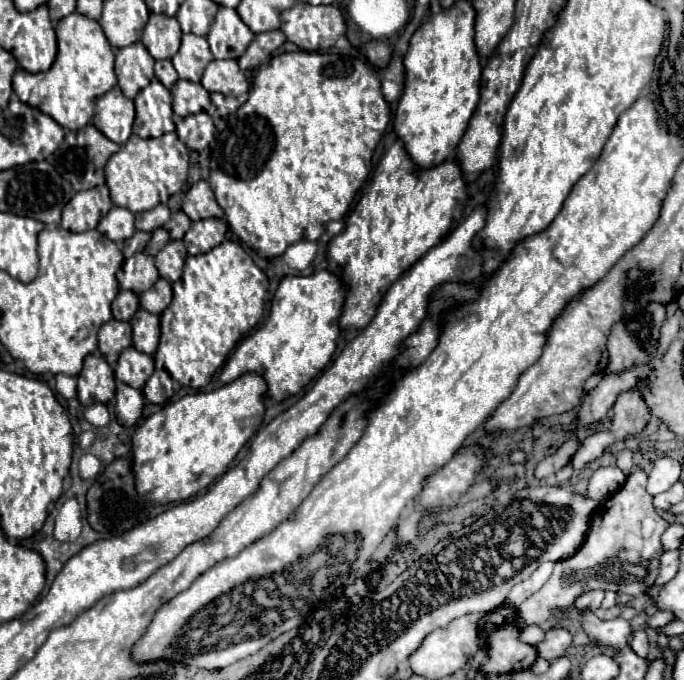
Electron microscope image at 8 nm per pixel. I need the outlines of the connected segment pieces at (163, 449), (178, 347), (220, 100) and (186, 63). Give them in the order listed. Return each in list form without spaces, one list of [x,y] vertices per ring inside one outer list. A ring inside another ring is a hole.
[[[243,374],[213,392],[187,394],[149,416],[131,438],[137,492],[153,504],[183,502],[223,476],[237,452],[263,422],[265,388],[265,380],[259,374]]]
[[[225,240],[205,254],[189,256],[183,268],[183,276],[173,282],[173,302],[161,314],[161,342],[155,352],[157,368],[165,368],[173,380],[189,388],[207,386],[213,374],[223,366],[235,344],[247,336],[263,316],[263,302],[269,288],[269,280],[241,244]]]
[[[212,93],[210,95],[211,102],[217,108],[221,117],[227,117],[228,115],[237,111],[237,109],[243,103],[243,100],[234,96],[225,96],[219,93]]]
[[[183,34],[181,48],[173,56],[173,66],[181,80],[199,82],[203,76],[205,66],[213,60],[213,54],[209,50],[209,44],[203,36],[195,34]]]

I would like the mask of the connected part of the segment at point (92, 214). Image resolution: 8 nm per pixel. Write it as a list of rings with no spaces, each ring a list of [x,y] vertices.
[[[95,186],[83,192],[77,192],[61,212],[61,228],[71,232],[93,230],[101,216],[111,210],[111,198],[107,186]]]

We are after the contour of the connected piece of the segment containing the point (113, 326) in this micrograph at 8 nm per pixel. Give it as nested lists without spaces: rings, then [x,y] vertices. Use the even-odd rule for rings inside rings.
[[[109,320],[99,328],[97,340],[99,352],[109,362],[109,366],[115,368],[119,354],[131,346],[131,324],[121,320]]]

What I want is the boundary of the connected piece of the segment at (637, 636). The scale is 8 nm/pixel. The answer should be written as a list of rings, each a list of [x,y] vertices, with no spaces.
[[[637,628],[637,630],[633,630],[633,636],[631,636],[629,646],[631,646],[631,650],[633,650],[635,654],[639,654],[641,658],[647,656],[647,652],[649,652],[649,642],[647,642],[645,628]]]

